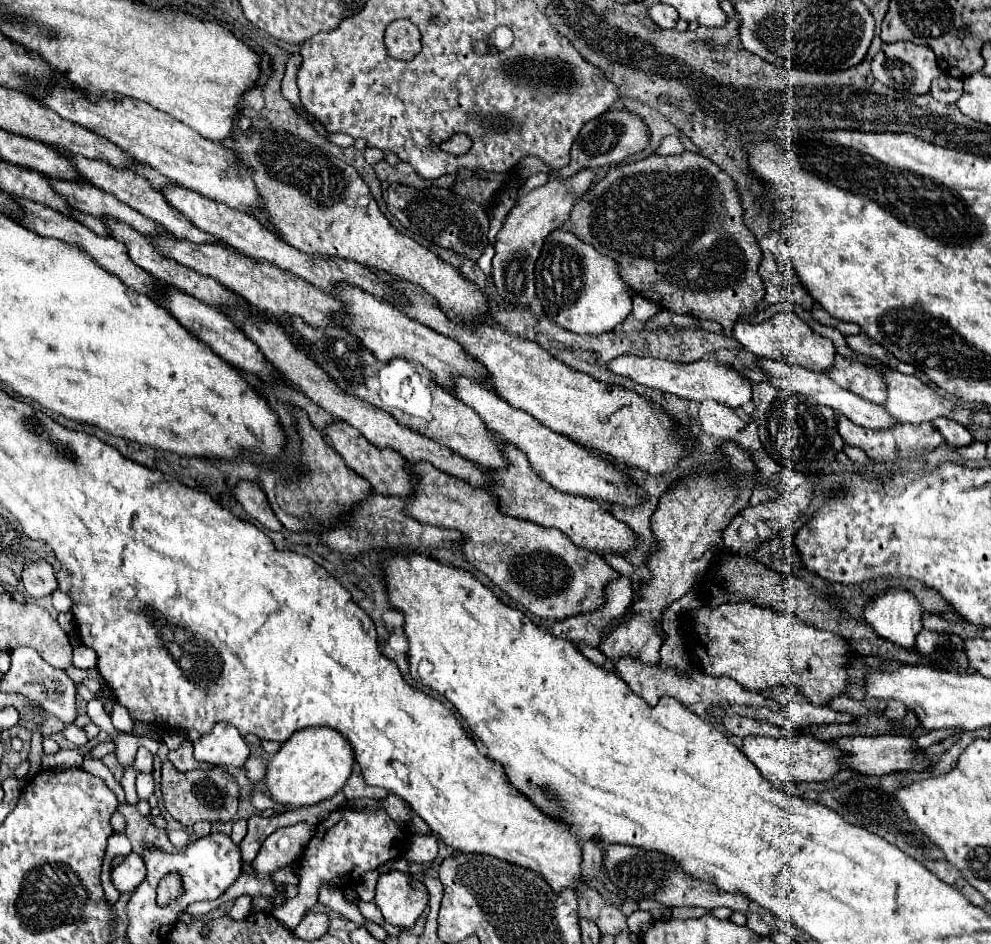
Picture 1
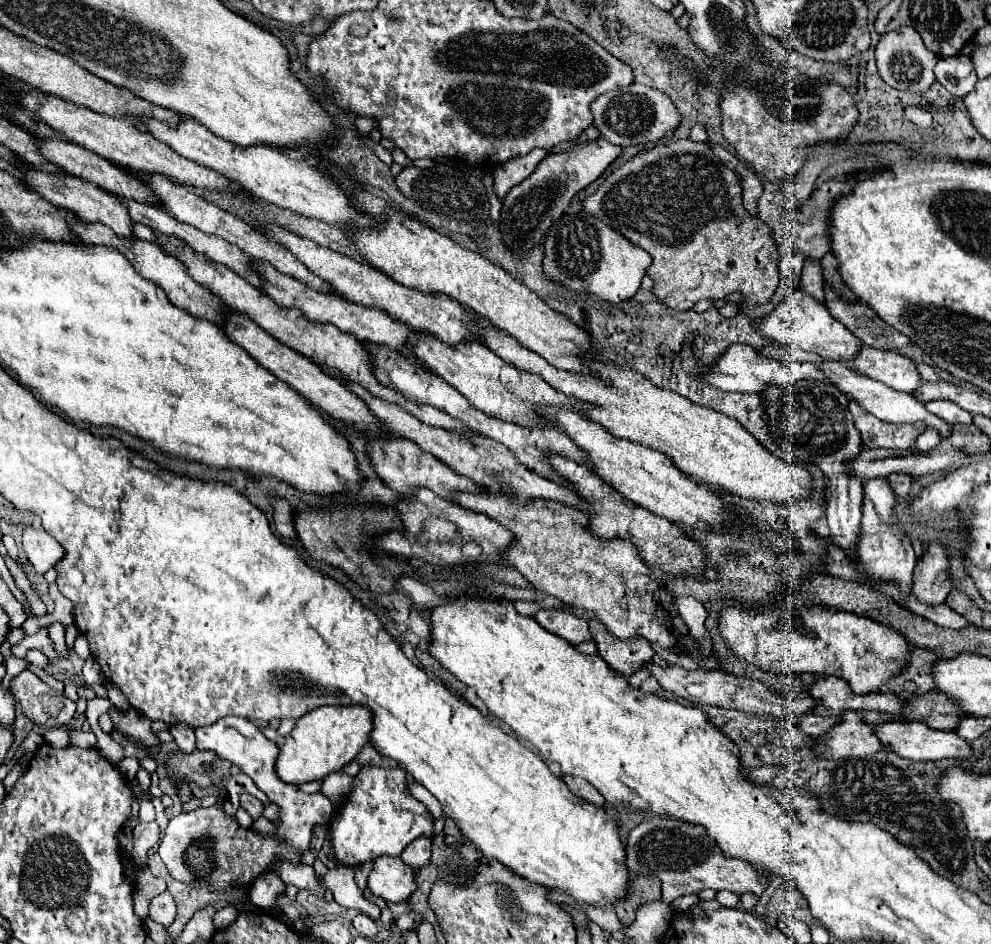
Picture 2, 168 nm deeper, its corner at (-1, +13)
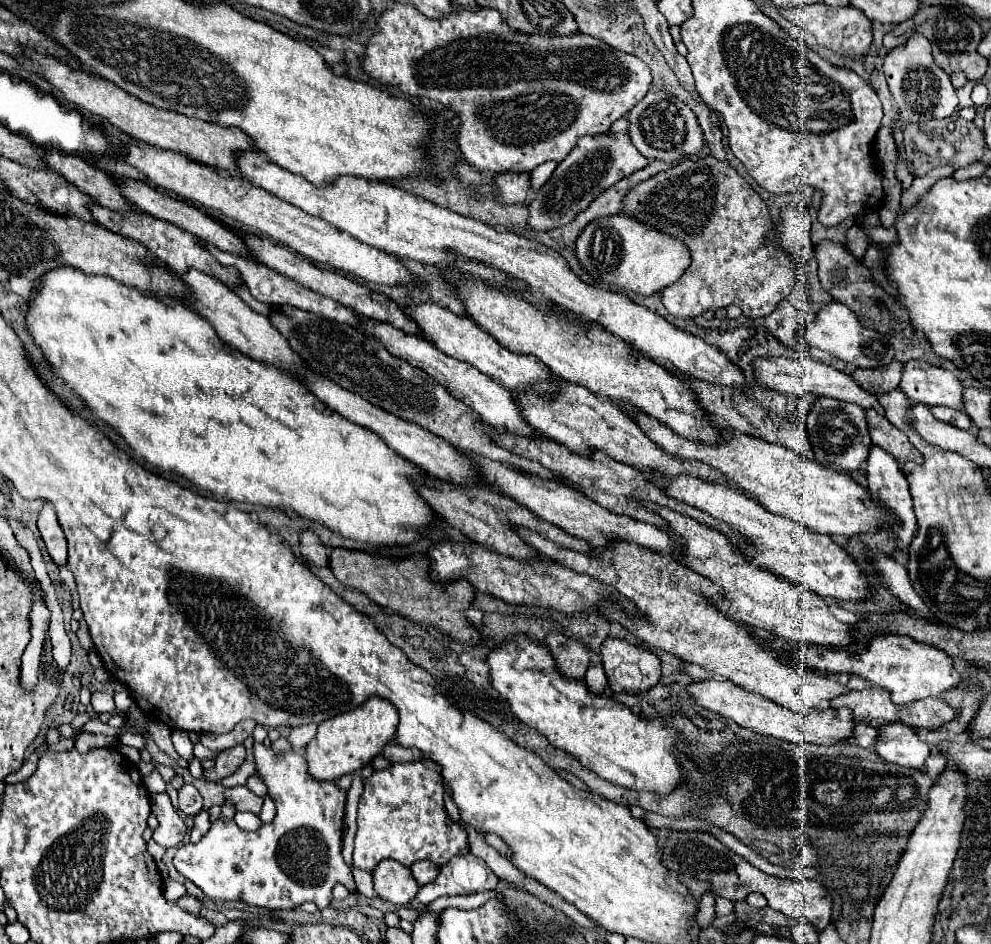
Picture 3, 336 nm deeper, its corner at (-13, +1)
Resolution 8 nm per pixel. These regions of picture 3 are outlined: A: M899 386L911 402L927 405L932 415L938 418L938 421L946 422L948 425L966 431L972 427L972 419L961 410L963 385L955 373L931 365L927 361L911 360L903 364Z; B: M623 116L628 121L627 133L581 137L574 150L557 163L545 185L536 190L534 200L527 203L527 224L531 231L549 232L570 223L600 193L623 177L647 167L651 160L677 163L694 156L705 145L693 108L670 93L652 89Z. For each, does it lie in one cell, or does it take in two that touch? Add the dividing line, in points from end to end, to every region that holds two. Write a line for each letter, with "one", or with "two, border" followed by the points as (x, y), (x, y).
A: two, border (929, 407), (943, 405), (960, 410)
B: two, border (627, 133), (631, 143), (649, 161)

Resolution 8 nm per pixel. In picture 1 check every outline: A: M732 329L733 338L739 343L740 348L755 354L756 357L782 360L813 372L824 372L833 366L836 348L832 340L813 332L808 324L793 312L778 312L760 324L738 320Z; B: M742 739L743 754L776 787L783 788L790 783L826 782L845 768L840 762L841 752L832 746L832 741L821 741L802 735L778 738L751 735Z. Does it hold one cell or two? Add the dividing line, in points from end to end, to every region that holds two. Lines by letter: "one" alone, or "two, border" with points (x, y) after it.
A: one
B: one

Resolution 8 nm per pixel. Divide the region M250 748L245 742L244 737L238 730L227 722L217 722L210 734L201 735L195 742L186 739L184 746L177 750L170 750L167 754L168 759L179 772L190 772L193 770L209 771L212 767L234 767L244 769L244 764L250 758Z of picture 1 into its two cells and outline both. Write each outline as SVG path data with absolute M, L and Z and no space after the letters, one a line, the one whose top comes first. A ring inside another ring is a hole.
M217 722L210 734L201 735L192 742L192 751L195 761L209 763L212 767L234 767L244 769L244 764L250 758L250 748L238 730L227 722Z
M186 739L184 746L177 750L170 750L167 754L168 759L179 772L190 772L193 770L209 771L212 770L212 765L209 763L203 763L195 761L192 751L192 741Z

